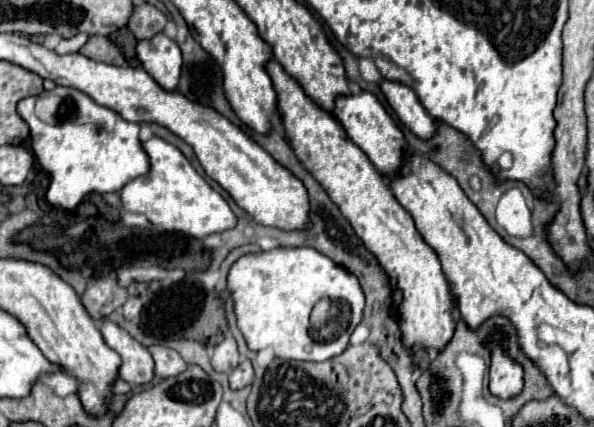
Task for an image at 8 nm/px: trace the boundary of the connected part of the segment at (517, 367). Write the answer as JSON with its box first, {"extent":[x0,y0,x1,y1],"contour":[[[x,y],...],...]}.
{"extent":[485,327,523,399],"contour":[[[493,327],[485,347],[491,353],[489,365],[489,391],[499,399],[513,399],[523,391],[523,365],[505,353],[503,341],[507,335],[501,327]]]}

